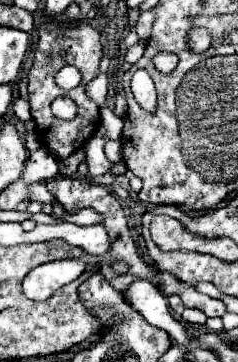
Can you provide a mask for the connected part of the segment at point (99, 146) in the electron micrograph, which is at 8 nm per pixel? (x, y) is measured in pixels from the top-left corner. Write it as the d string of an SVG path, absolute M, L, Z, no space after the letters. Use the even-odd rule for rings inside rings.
M92 137L93 138L89 138L89 140L85 142L85 160L87 160L87 166L89 166L89 174L91 174L91 176L99 176L99 174L109 172L111 162L107 160L104 152L106 137Z

